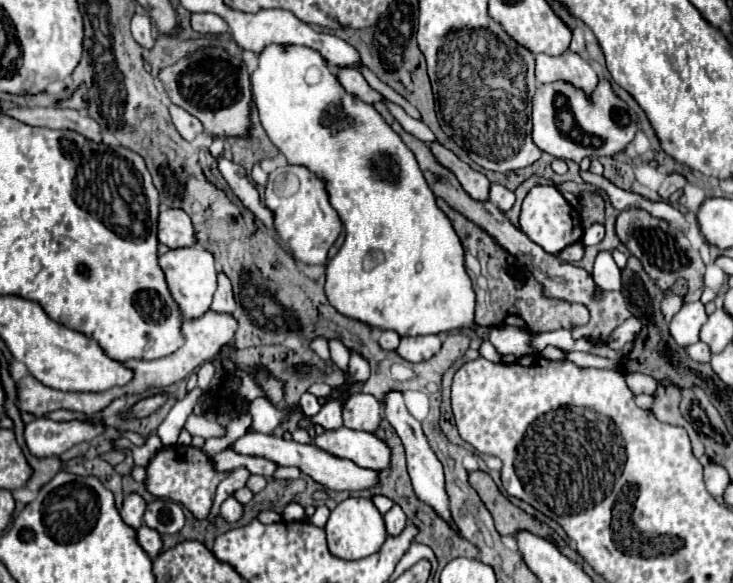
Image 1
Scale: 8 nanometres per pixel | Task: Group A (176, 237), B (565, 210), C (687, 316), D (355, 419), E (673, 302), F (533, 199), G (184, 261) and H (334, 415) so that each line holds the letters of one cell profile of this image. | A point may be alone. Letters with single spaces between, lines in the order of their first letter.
A
B F
C
D
E
G
H

